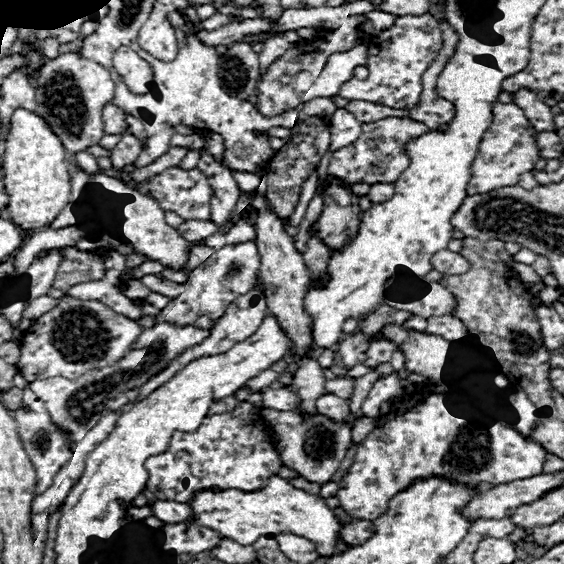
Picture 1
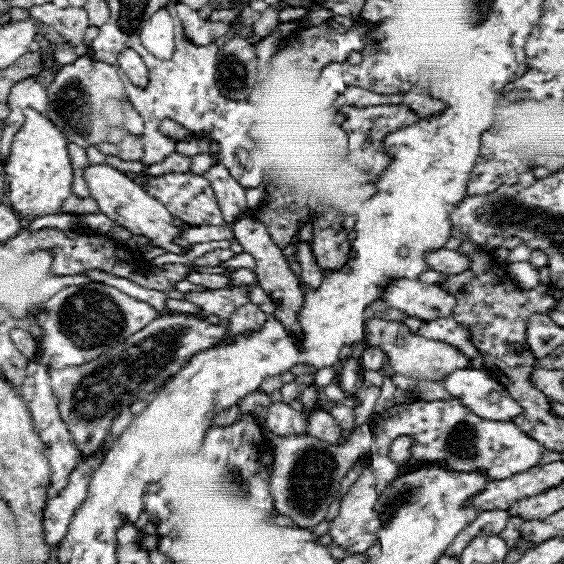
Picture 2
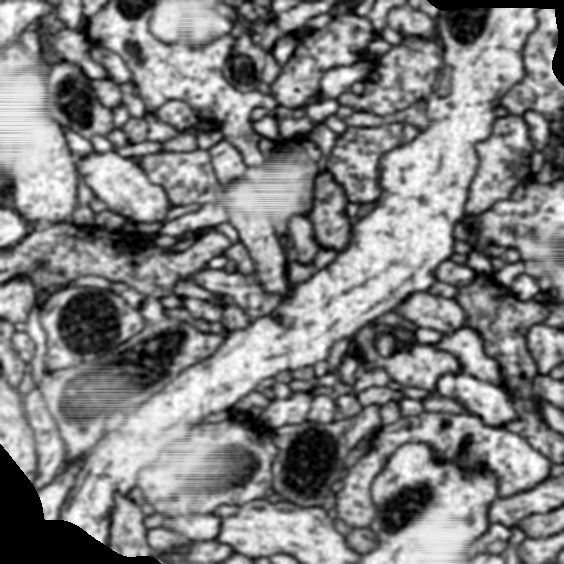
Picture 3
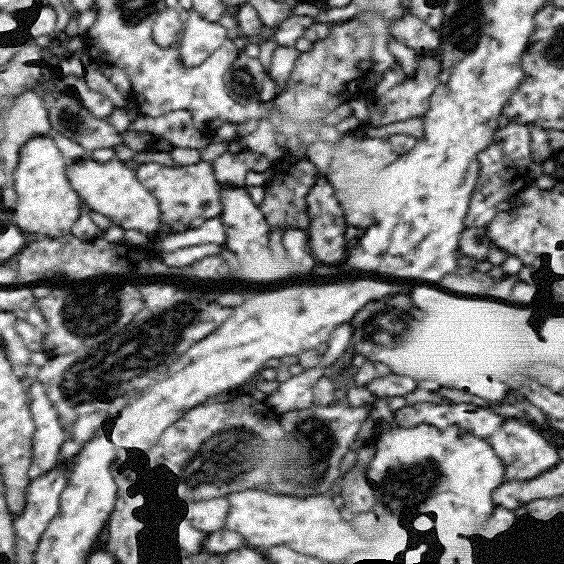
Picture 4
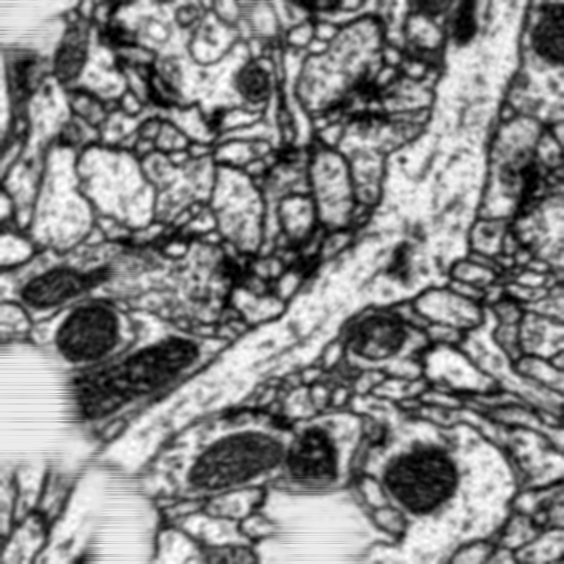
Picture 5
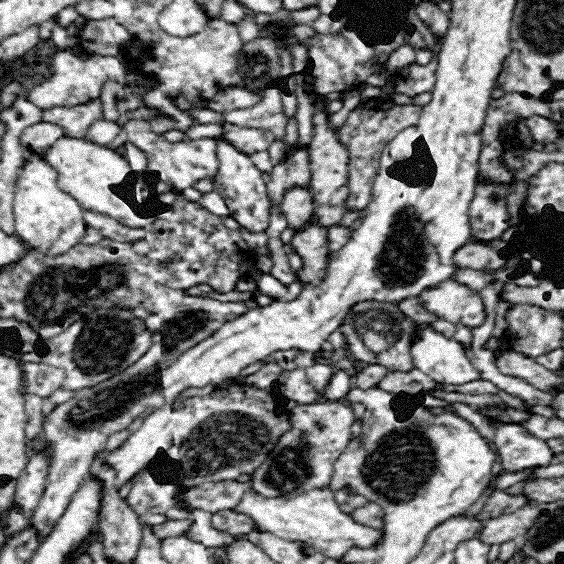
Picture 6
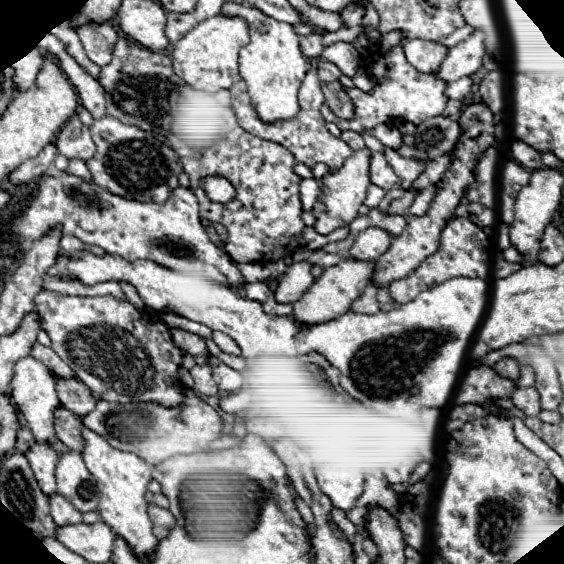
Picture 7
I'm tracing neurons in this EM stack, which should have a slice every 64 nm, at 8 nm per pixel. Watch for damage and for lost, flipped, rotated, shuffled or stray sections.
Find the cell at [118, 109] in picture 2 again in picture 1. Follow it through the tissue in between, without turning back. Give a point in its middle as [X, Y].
[114, 122]

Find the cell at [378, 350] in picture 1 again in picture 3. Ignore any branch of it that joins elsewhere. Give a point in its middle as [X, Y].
[377, 377]

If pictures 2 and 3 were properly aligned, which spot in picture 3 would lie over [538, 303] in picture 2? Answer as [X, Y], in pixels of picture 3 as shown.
[540, 314]

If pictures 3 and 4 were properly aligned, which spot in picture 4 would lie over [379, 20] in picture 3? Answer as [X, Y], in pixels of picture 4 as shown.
[378, 31]

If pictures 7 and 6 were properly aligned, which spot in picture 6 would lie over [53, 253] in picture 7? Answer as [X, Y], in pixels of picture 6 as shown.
[109, 461]

